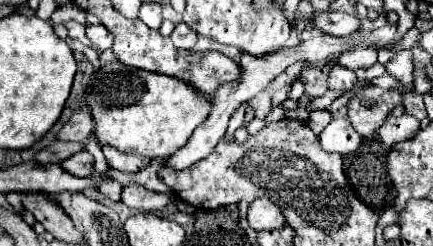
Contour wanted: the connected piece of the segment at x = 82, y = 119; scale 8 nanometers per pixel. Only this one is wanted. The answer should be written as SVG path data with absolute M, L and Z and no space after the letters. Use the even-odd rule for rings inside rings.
M76 111L72 117L70 117L70 121L60 129L60 133L58 133L58 139L62 139L62 141L86 141L86 137L88 137L88 133L92 131L92 125L94 125L94 121L92 121L92 115L88 113L88 111Z

